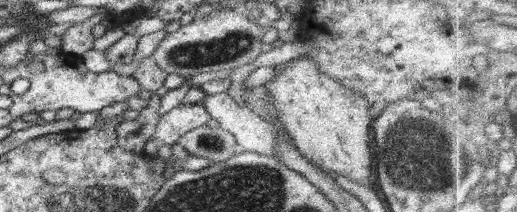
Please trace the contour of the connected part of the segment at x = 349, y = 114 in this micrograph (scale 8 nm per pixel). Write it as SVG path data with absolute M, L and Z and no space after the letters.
M294 58L287 62L281 71L264 85L276 107L276 115L292 138L294 145L309 161L320 167L335 171L358 184L373 187L370 184L371 163L375 162L371 141L371 125L374 120L368 112L368 103L361 94L341 85L333 77L319 71L319 66L311 58Z

